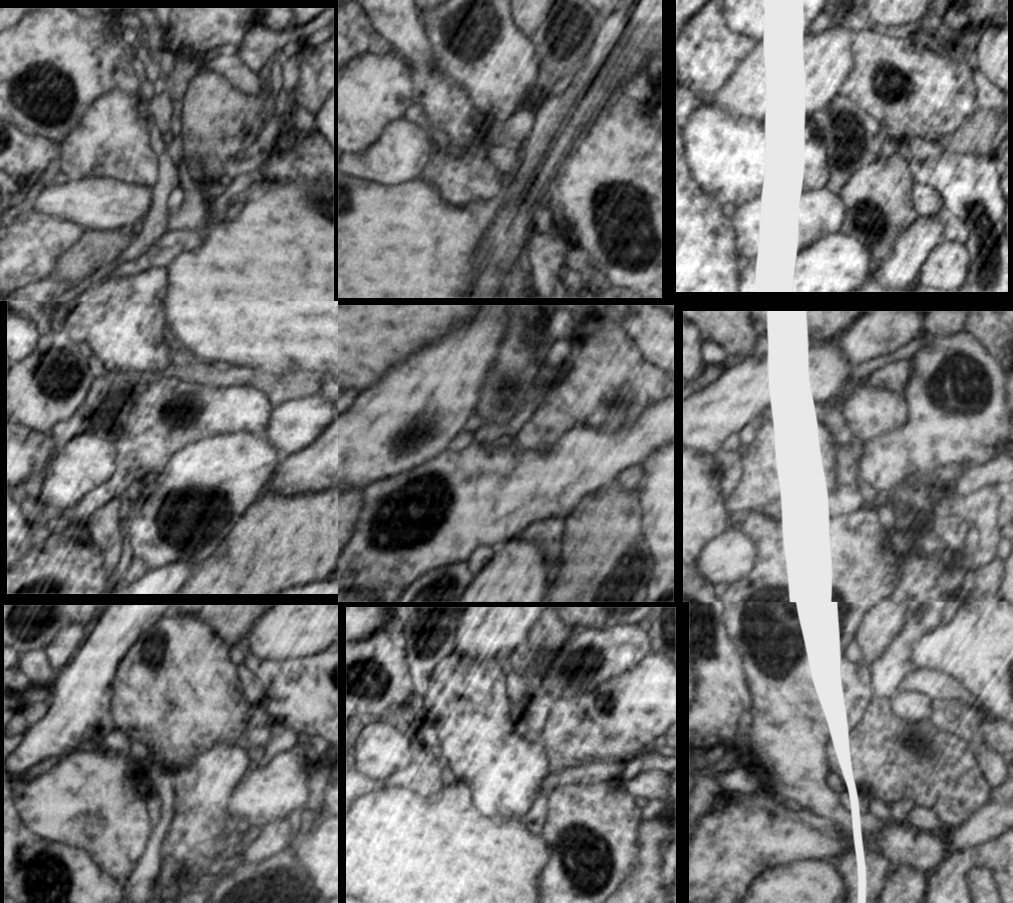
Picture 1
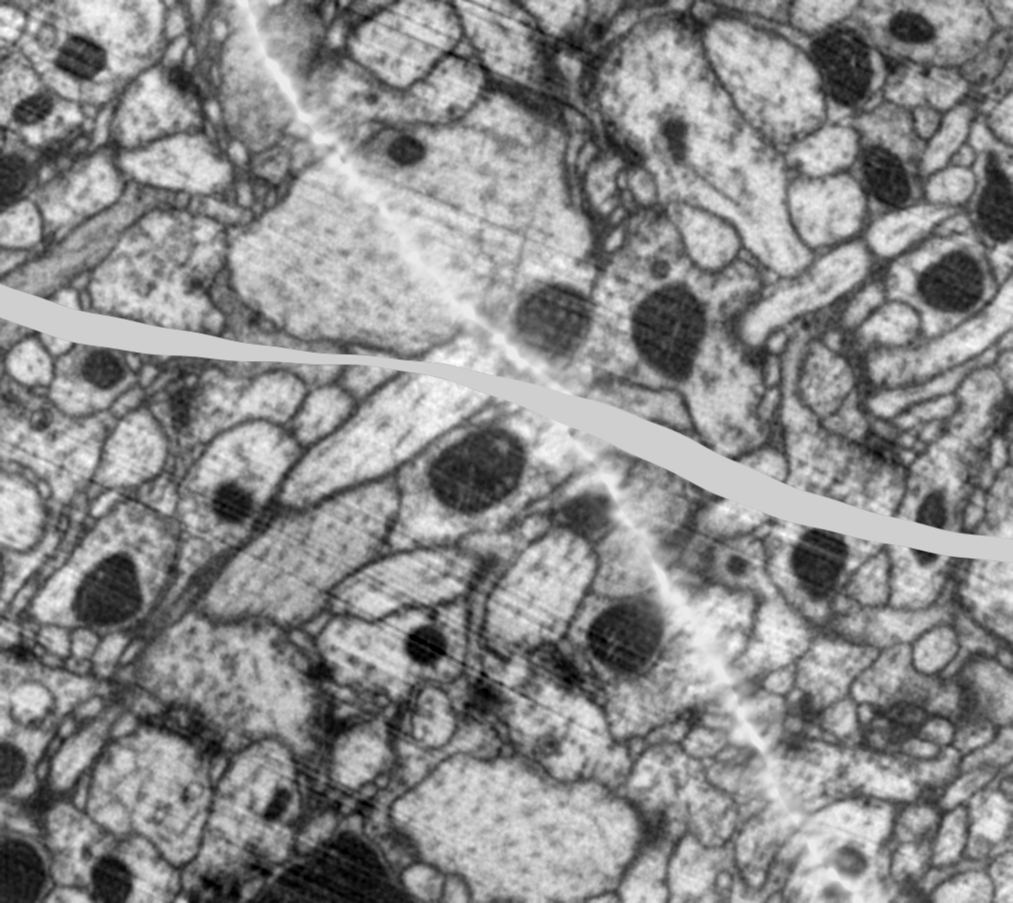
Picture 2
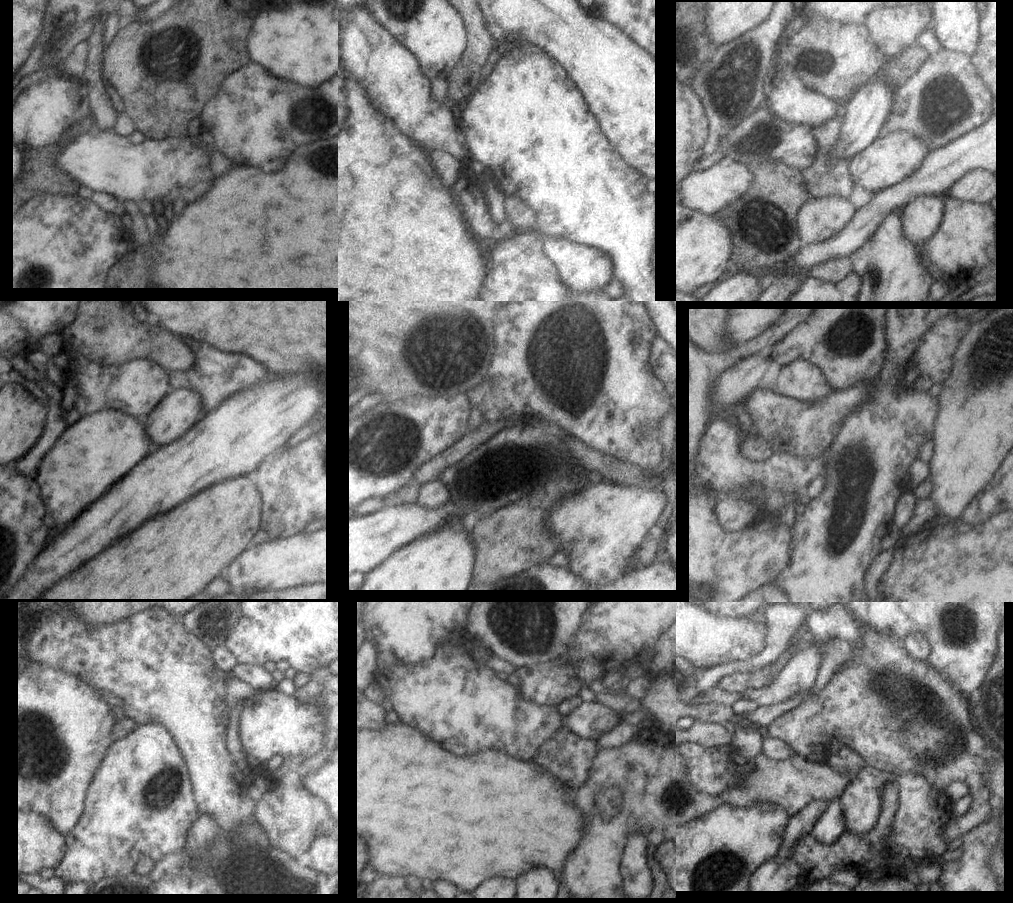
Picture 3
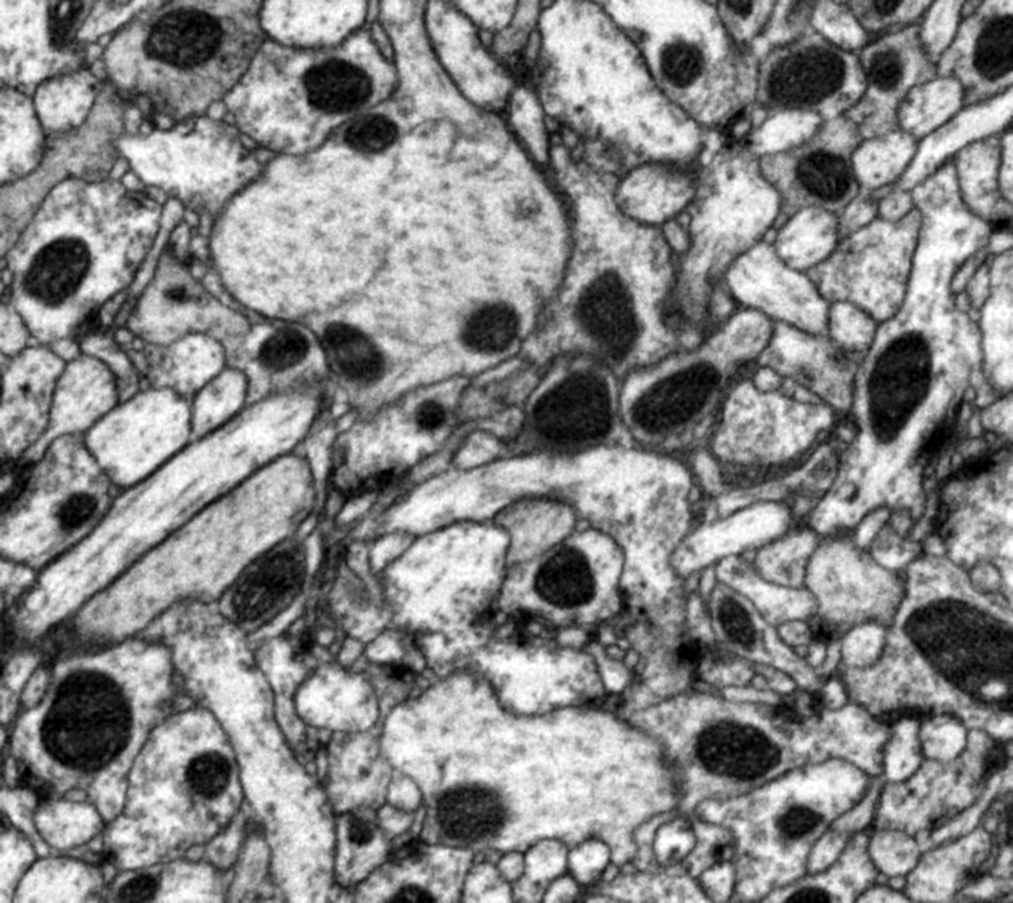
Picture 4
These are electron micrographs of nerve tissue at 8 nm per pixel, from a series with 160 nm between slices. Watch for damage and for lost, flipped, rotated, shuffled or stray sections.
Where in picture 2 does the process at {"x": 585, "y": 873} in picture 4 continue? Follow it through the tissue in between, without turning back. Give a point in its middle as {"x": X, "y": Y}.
{"x": 671, "y": 790}

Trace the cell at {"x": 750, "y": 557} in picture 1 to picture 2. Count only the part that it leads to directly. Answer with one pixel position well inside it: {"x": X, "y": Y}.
{"x": 733, "y": 515}

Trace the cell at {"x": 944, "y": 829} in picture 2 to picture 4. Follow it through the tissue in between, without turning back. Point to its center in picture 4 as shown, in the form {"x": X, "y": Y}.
{"x": 903, "y": 754}

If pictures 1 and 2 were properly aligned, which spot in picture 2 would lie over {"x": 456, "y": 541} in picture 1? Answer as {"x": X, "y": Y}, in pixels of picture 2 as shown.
{"x": 505, "y": 507}

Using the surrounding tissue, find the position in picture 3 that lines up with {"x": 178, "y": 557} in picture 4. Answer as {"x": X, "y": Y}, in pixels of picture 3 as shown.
{"x": 112, "y": 585}

